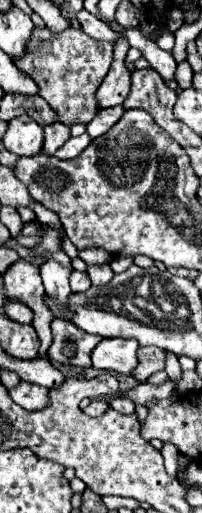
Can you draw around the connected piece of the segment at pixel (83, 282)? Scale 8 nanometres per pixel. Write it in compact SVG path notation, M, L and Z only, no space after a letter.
M74 270L72 276L70 276L70 288L72 288L72 292L84 292L88 286L92 286L88 274Z

